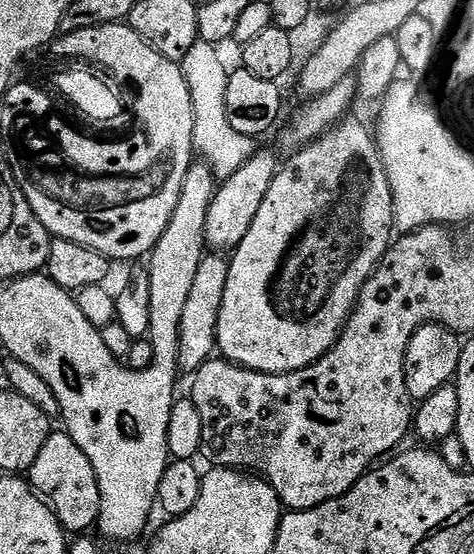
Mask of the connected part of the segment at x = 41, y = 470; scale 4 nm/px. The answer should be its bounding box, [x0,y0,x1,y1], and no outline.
[29,432,99,536]

